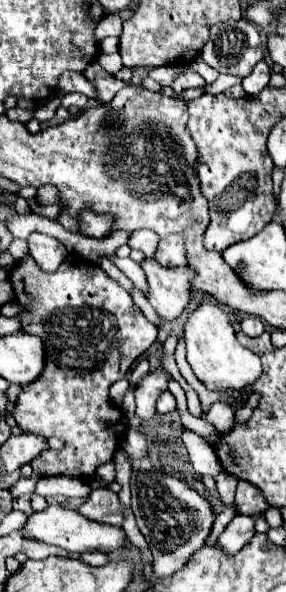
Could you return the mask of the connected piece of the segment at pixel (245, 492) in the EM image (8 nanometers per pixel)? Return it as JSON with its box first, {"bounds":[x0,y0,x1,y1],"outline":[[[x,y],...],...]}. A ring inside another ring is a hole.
{"bounds":[234,481,270,517],"outline":[[[238,481],[234,505],[236,505],[236,513],[238,513],[238,515],[252,515],[252,517],[264,513],[264,511],[270,507],[270,505],[262,499],[260,491],[258,491],[258,489],[252,489],[250,483],[246,483],[246,481]]]}

